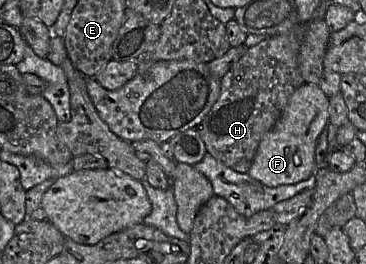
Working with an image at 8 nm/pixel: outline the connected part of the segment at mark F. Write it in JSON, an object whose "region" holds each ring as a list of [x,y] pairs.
{"region":[[[302,84],[290,96],[273,128],[261,139],[247,174],[269,187],[296,184],[309,178],[316,171],[317,139],[328,123],[329,98],[318,84]]]}

